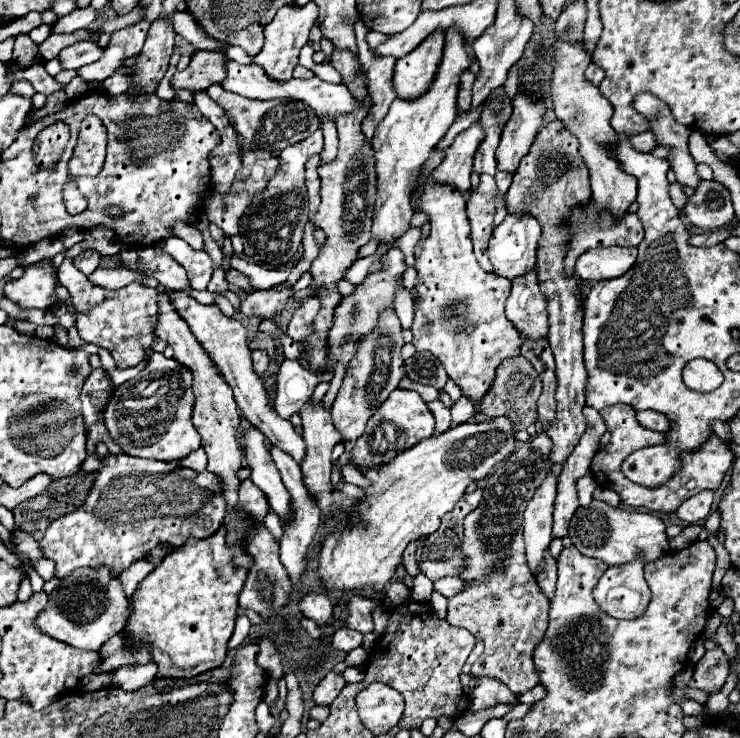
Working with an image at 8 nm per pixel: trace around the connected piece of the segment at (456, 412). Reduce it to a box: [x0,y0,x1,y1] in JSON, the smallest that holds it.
[452,396,476,426]

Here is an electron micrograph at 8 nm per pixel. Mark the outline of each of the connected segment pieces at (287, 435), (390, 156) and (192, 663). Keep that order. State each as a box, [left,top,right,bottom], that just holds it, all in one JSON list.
[[168,292,306,462],[372,28,474,244],[124,526,250,678]]

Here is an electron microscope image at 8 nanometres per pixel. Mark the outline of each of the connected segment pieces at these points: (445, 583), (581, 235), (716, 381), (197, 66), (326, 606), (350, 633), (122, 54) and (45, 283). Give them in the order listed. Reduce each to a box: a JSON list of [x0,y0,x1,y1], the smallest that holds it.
[[434,576,462,598],[564,202,644,274],[684,358,724,392],[170,50,226,92],[300,592,332,626],[332,628,362,652],[76,20,150,82],[4,260,58,308]]

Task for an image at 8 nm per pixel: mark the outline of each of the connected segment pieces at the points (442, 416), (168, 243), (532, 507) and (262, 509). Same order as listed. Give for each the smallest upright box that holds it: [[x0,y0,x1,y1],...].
[[428,400,450,434],[154,236,214,290],[524,472,556,570],[240,480,268,520]]

